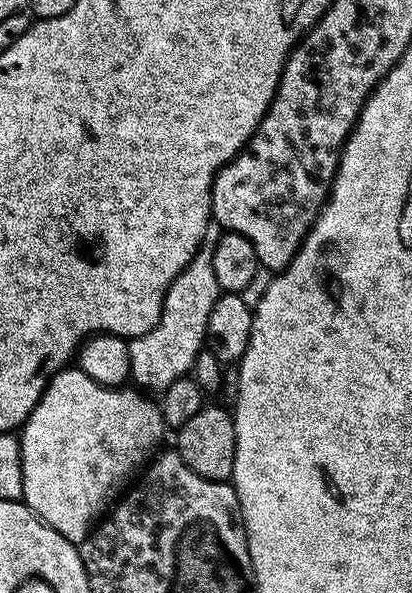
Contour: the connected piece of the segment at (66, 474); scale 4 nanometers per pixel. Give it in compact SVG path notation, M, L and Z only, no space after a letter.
M66 366L49 379L49 385L35 410L25 419L19 432L23 503L44 524L52 526L72 544L80 545L82 540L87 539L102 517L114 507L118 497L130 487L134 477L162 447L161 435L167 432L167 425L161 416L158 401L148 398L153 399L129 386L104 388L99 382L87 378L80 368Z

